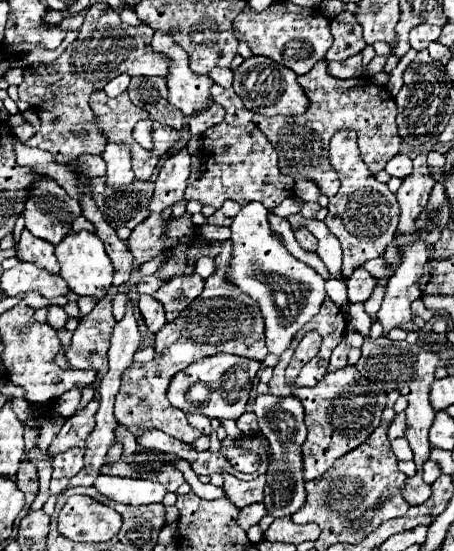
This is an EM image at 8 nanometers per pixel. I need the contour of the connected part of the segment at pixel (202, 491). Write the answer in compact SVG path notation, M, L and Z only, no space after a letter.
M173 454L163 455L163 461L171 461L175 467L179 467L185 473L185 481L191 485L193 493L199 495L201 499L221 499L227 497L223 487L215 487L211 483L201 483L197 474L192 470L191 465L185 459L179 459Z

